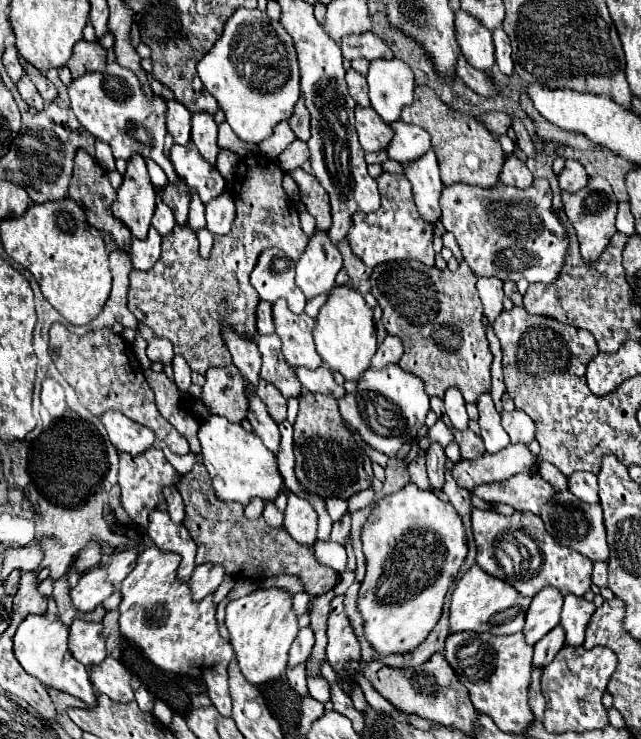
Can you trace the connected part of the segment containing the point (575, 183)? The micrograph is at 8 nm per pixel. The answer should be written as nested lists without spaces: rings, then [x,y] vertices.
[[[571,158],[565,162],[563,172],[559,174],[559,184],[561,190],[565,192],[579,192],[583,186],[587,186],[587,180],[589,180],[587,170],[577,160]]]

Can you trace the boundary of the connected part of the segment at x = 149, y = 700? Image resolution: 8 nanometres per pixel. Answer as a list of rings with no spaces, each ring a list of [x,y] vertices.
[[[139,686],[135,690],[135,700],[137,700],[137,704],[139,704],[139,708],[143,712],[151,712],[153,710],[153,696],[143,686]]]

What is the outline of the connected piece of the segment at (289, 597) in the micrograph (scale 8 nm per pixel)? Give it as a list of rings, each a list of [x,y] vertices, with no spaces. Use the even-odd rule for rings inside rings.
[[[259,588],[227,604],[225,624],[231,634],[235,658],[243,676],[251,684],[263,684],[279,678],[287,668],[287,652],[299,632],[293,610],[293,594],[285,588]]]

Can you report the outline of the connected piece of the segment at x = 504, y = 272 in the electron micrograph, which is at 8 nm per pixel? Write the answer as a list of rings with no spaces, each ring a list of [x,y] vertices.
[[[535,178],[525,190],[503,184],[493,188],[453,184],[441,192],[441,222],[453,232],[463,260],[477,276],[497,276],[503,282],[517,282],[523,276],[529,282],[551,284],[561,276],[571,246],[551,200],[553,192],[545,178]]]

